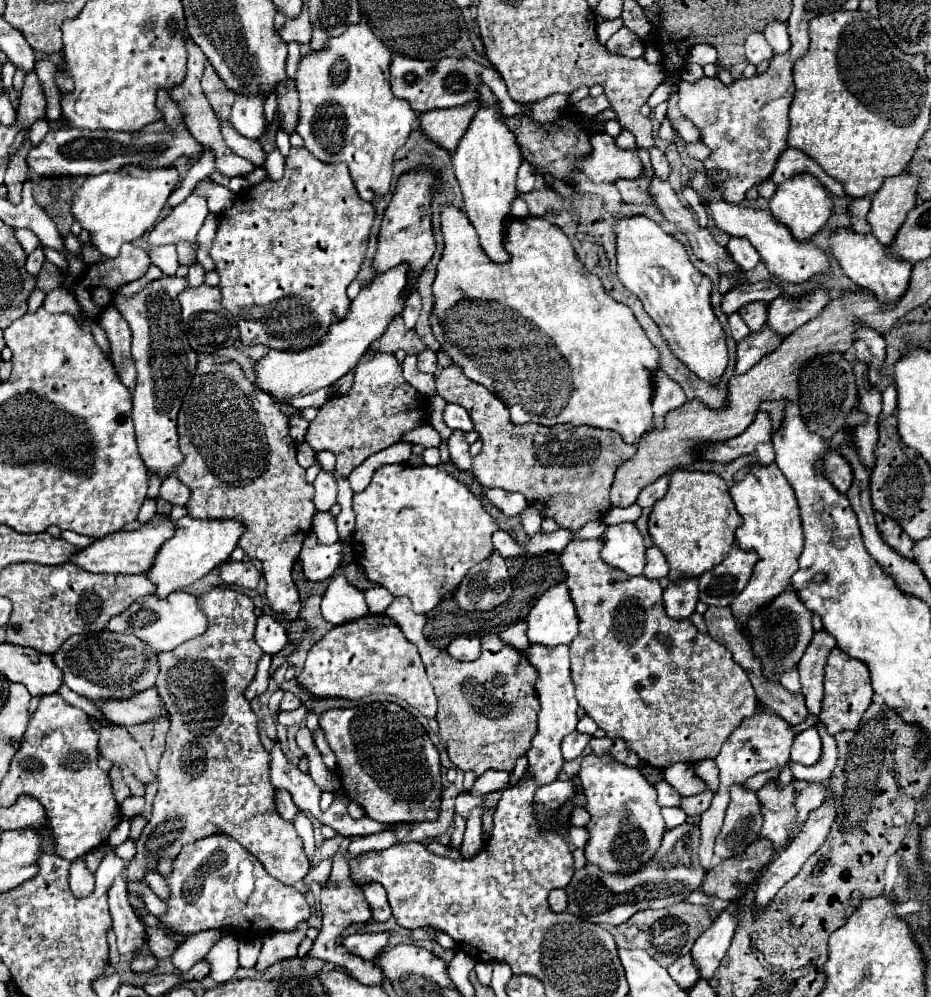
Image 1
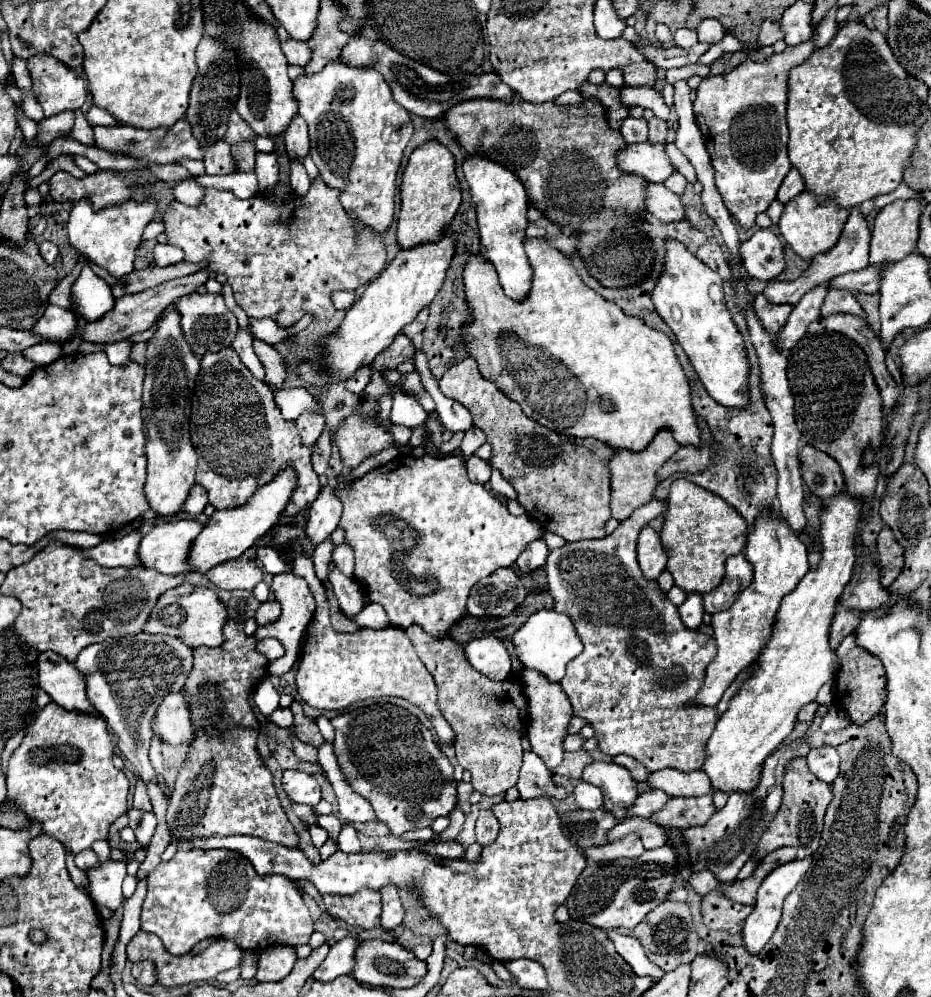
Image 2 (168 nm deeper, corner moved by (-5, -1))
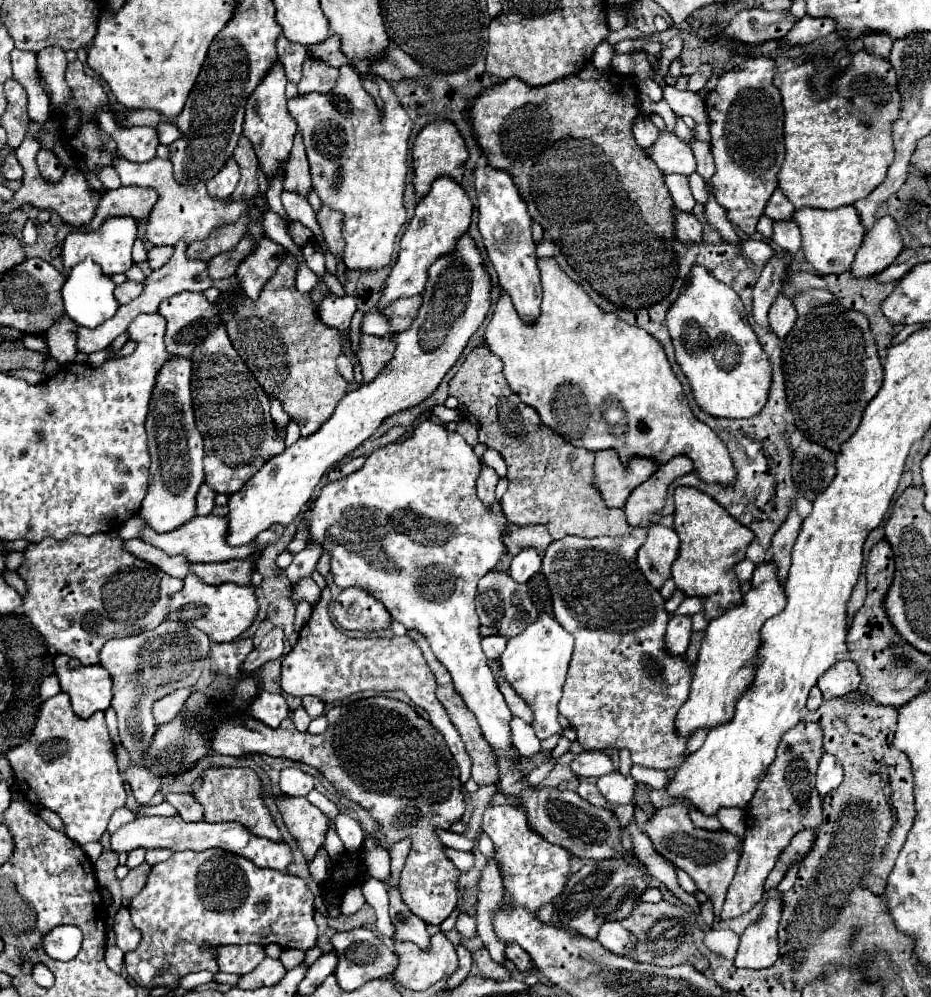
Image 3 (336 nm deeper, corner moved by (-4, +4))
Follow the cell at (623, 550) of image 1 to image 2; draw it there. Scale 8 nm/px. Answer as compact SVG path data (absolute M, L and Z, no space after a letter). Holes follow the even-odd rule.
M644 527L638 535L638 565L646 579L656 579L666 567L666 551L654 529Z

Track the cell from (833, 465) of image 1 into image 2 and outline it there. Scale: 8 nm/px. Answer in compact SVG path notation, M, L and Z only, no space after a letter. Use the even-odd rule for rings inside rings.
M812 445L802 449L802 477L808 491L824 501L846 491L846 481L836 459L814 449Z

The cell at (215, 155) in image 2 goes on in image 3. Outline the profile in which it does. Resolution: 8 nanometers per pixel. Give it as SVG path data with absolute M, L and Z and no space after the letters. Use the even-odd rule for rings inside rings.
M229 160L209 182L207 182L207 192L213 198L225 200L227 196L233 194L235 186L239 182L239 166L235 160Z

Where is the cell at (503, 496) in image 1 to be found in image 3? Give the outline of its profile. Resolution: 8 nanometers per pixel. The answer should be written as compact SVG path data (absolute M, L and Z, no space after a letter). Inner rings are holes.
M489 448L489 450L483 454L481 460L483 460L485 466L493 468L499 478L505 478L505 462L503 462L503 458L497 454L497 450L491 450L491 448Z

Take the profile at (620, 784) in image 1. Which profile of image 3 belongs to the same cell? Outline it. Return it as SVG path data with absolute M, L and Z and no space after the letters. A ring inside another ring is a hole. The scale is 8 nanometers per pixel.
M581 752L573 758L571 770L581 778L599 778L613 772L613 762L605 752Z

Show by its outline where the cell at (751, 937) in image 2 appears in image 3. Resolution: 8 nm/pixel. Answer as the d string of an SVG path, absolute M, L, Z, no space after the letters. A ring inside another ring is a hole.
M769 898L763 918L751 924L743 936L735 956L737 968L767 968L773 966L779 958L777 946L777 926L781 918L779 898Z

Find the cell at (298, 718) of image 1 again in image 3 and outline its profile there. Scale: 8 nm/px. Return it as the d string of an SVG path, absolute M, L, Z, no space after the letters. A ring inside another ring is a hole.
M259 688L259 696L251 706L251 716L255 720L263 722L269 728L277 728L281 720L287 718L287 714L289 714L289 708L281 694L269 694L263 688Z

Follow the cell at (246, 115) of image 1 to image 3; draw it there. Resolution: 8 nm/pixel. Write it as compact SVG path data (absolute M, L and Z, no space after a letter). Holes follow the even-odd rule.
M159 124L157 132L159 132L159 142L167 144L167 146L181 138L181 132L179 132L179 128L175 124Z

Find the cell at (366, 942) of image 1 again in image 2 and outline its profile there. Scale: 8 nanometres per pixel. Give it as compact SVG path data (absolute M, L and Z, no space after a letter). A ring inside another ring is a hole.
M344 937L342 941L334 943L328 957L314 971L314 977L318 981L332 981L340 975L350 975L352 967L356 965L356 947L360 947L360 941L356 937Z

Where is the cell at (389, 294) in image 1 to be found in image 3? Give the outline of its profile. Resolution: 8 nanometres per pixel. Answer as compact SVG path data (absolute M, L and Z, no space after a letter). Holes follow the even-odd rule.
M439 176L431 190L421 198L417 204L415 216L411 218L405 234L401 236L401 246L399 246L399 256L397 262L387 278L383 296L379 300L379 310L383 310L391 300L399 296L411 296L411 294L423 294L425 284L427 284L427 270L429 266L443 254L451 252L455 248L455 240L467 232L471 224L471 214L473 214L473 204L467 196L467 192L449 176Z

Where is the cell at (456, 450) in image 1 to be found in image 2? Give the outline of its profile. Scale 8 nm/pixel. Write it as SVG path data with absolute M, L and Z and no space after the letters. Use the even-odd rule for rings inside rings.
M470 455L470 459L466 461L466 469L468 469L468 477L474 483L488 483L490 479L490 465L488 461L480 459L478 455Z

